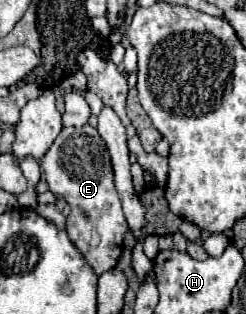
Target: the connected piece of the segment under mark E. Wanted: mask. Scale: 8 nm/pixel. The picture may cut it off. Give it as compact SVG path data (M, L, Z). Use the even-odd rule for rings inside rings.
M93 126L63 128L47 154L41 160L41 170L47 174L49 190L67 200L71 212L67 216L67 236L83 254L97 276L113 270L123 248L127 220L121 210L117 190L113 186L113 166L107 146Z

